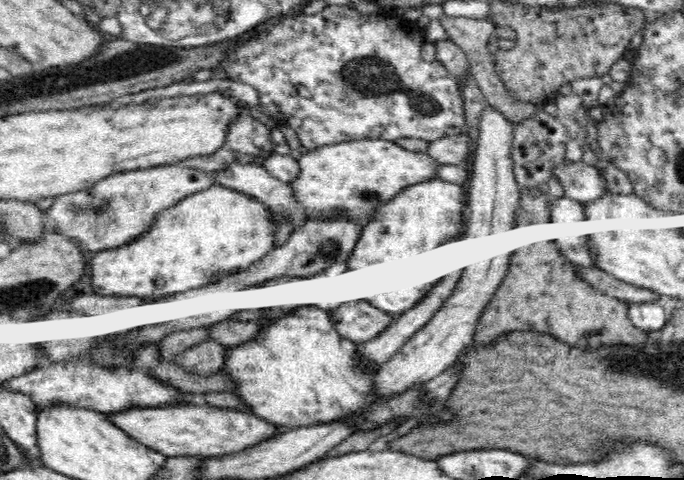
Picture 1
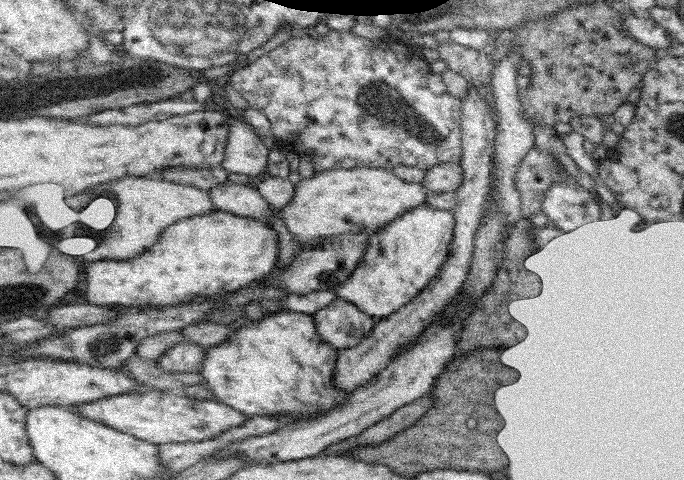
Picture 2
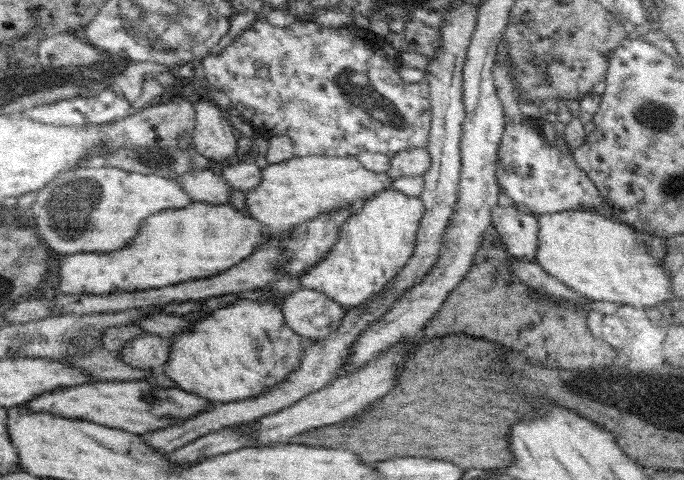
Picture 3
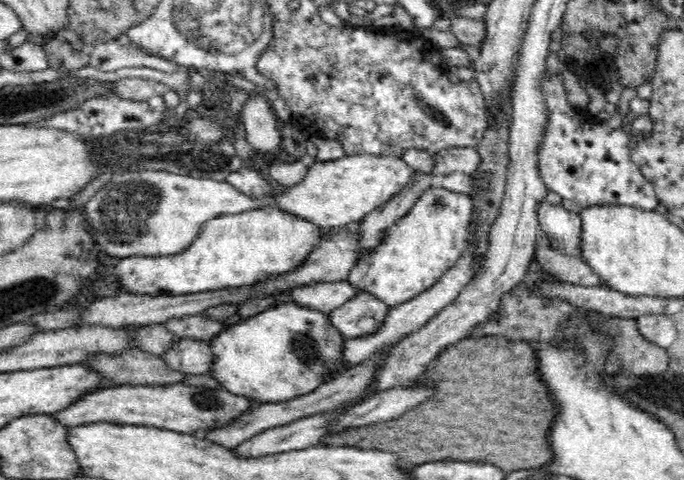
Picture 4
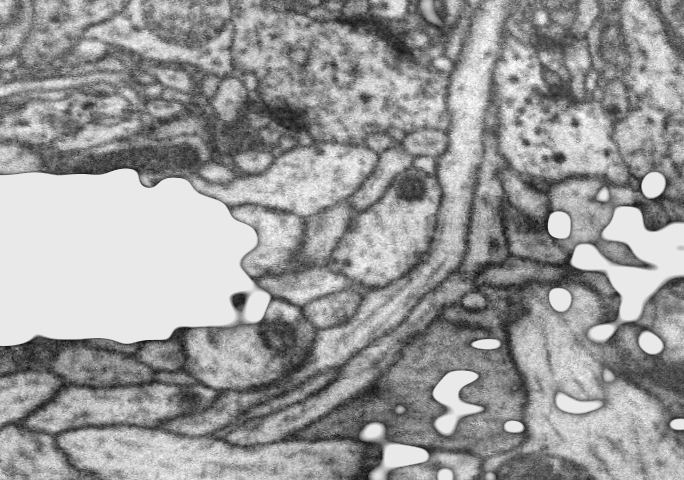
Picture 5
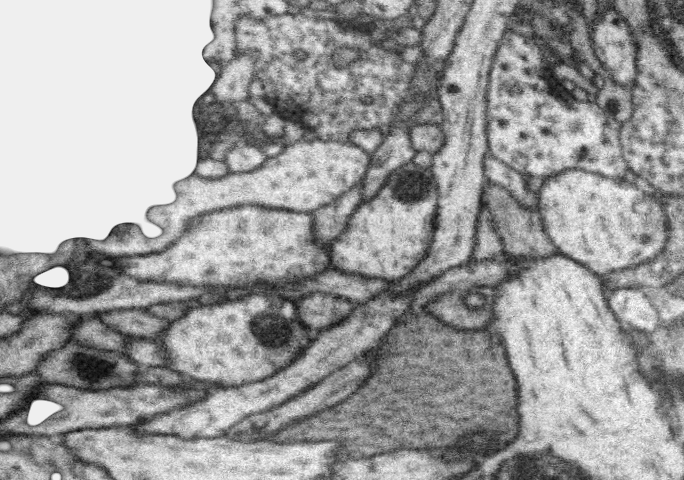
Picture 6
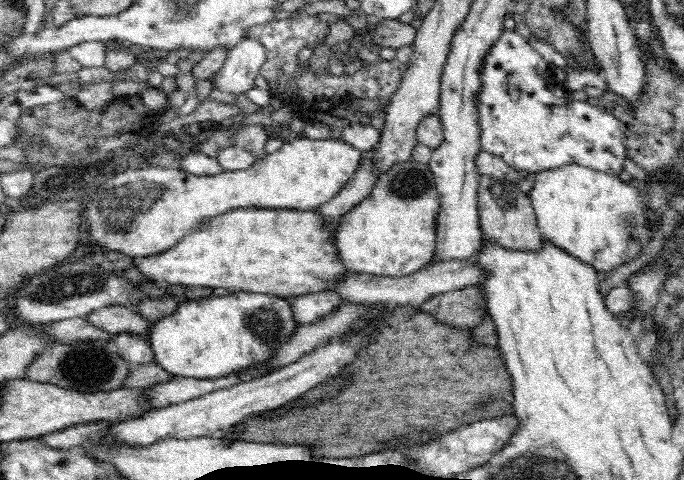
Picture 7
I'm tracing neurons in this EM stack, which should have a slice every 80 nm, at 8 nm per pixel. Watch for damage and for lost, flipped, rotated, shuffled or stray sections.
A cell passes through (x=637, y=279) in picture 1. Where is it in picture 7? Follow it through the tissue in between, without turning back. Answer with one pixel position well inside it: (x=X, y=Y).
(x=597, y=217)

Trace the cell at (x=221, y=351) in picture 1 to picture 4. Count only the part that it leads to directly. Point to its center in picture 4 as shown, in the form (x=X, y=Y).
(x=194, y=356)

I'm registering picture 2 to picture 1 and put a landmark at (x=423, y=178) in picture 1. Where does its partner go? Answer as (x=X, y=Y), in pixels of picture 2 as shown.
(x=424, y=210)

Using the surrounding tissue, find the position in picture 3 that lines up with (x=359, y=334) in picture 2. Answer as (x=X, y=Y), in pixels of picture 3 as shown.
(x=334, y=324)

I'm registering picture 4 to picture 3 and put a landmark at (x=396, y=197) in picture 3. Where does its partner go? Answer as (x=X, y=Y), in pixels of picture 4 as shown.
(x=448, y=199)

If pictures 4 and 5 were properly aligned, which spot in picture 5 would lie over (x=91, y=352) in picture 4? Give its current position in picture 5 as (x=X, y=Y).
(x=72, y=354)

